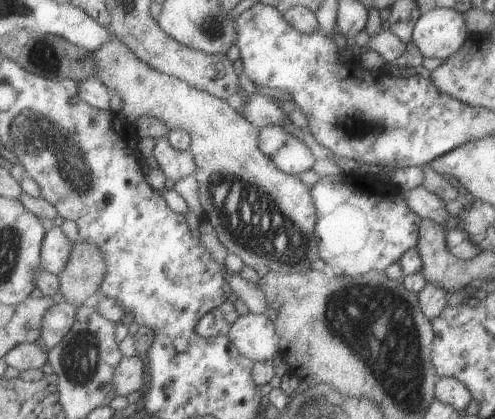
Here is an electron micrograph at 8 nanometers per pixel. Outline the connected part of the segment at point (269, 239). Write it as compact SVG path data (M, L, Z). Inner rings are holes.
M115 35L111 36L109 43L103 47L97 48L94 52L95 60L97 61L97 76L109 89L112 89L114 94L117 94L122 100L122 113L127 120L134 123L141 116L148 115L159 118L164 124L167 124L170 130L178 127L182 130L187 130L192 137L192 144L190 151L195 156L198 170L196 179L198 182L198 193L200 194L200 203L202 204L203 214L200 216L200 221L206 219L212 221L216 232L224 246L228 248L230 253L236 253L245 260L245 264L256 271L260 277L271 272L281 272L284 274L294 274L295 272L303 272L306 269L312 268L313 264L320 265L319 244L317 239L317 206L312 194L312 189L308 188L299 175L291 175L284 172L275 161L271 159L259 147L259 136L261 135L261 128L252 124L244 114L232 108L226 99L215 97L213 94L201 91L199 88L193 87L191 84L180 80L178 77L173 77L168 73L152 68L147 62L144 62L123 40L118 40Z

